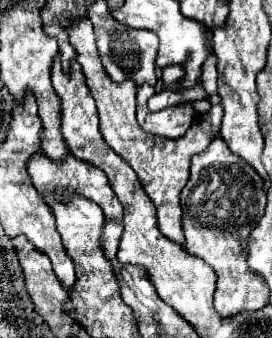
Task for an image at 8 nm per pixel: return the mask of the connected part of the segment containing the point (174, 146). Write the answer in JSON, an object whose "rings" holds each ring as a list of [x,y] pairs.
{"rings":[[[80,18],[68,24],[68,38],[70,44],[76,50],[76,60],[82,66],[84,78],[86,78],[86,86],[90,88],[92,98],[96,100],[98,106],[98,116],[100,116],[100,132],[106,140],[106,144],[118,154],[122,156],[132,170],[136,172],[144,192],[148,194],[148,198],[154,202],[156,210],[158,210],[158,228],[160,232],[182,244],[184,246],[184,232],[182,232],[182,206],[180,206],[180,192],[188,182],[188,174],[190,174],[190,158],[194,154],[204,152],[214,134],[220,130],[220,120],[222,120],[222,106],[216,104],[208,110],[208,114],[200,114],[192,126],[188,128],[188,132],[182,138],[170,140],[170,138],[160,138],[160,136],[152,136],[146,134],[138,122],[136,122],[136,84],[132,82],[122,82],[122,84],[114,84],[108,74],[104,72],[104,66],[98,58],[98,50],[96,50],[96,42],[94,42],[94,30],[92,30],[92,22],[88,18]]]}

